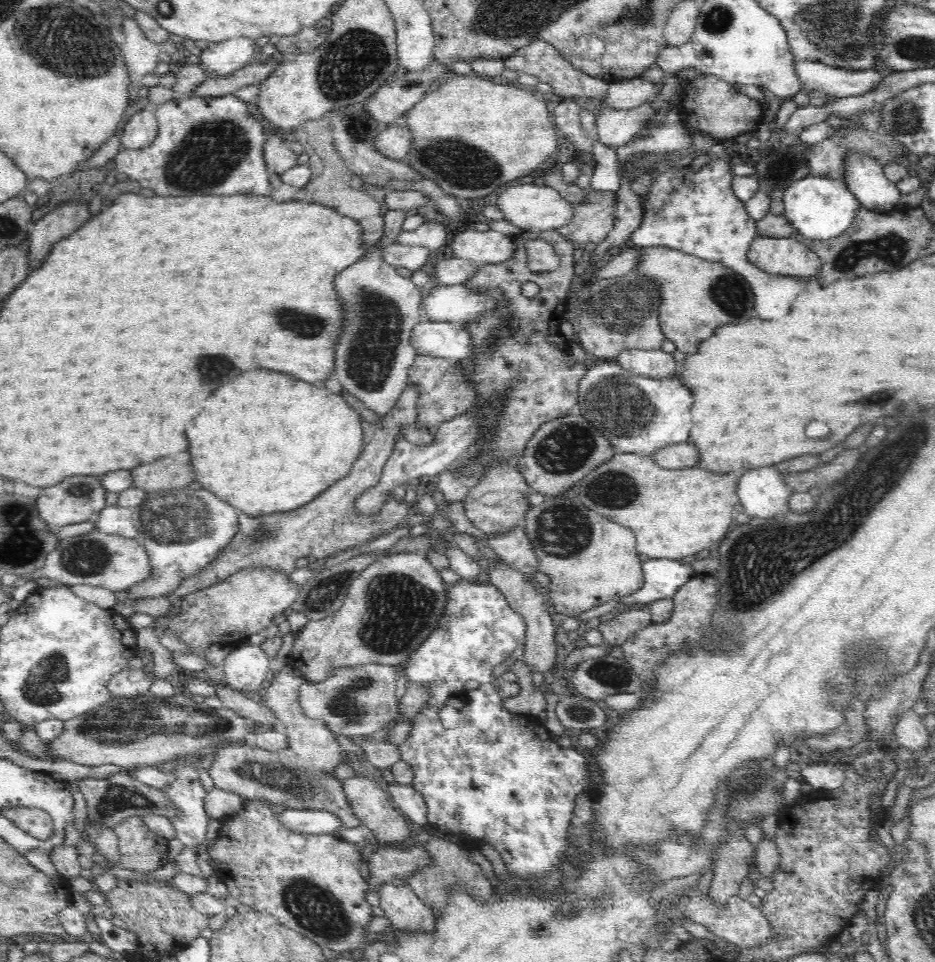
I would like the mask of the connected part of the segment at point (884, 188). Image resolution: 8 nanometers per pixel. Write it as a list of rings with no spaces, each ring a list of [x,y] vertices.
[[[854,153],[845,166],[845,185],[862,207],[878,212],[893,212],[900,208],[902,194],[895,182],[886,178],[883,166],[872,157]]]

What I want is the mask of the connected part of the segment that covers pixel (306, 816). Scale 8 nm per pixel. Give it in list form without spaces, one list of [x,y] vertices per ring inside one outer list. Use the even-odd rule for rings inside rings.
[[[288,808],[281,814],[276,814],[276,818],[287,829],[302,834],[332,835],[343,828],[339,818],[320,810]]]

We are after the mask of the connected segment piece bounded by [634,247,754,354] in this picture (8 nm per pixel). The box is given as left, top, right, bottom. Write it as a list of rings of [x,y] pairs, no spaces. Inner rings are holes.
[[[643,247],[634,269],[637,269],[637,274],[640,274],[641,278],[645,276],[645,278],[653,279],[653,282],[657,282],[657,286],[661,287],[658,320],[666,339],[674,342],[680,352],[694,354],[698,350],[698,344],[710,338],[718,326],[738,324],[752,318],[750,314],[754,308],[754,294],[752,294],[751,286],[741,274],[724,266],[721,262],[706,260],[668,247]]]

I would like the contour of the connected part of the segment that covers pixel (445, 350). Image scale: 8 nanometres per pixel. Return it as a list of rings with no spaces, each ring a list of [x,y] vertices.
[[[423,320],[414,327],[410,345],[417,354],[442,357],[454,362],[472,358],[472,338],[454,322]]]

